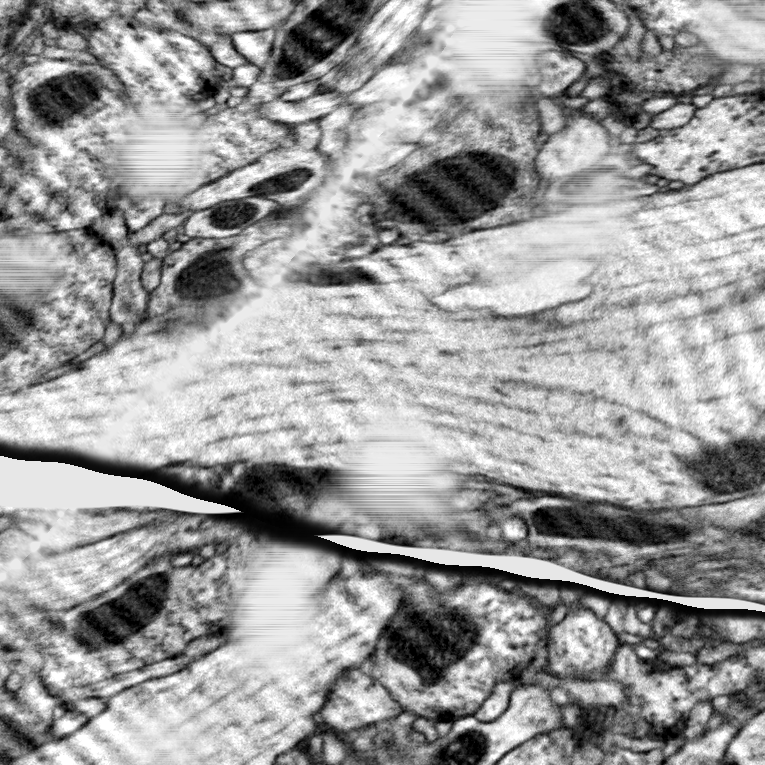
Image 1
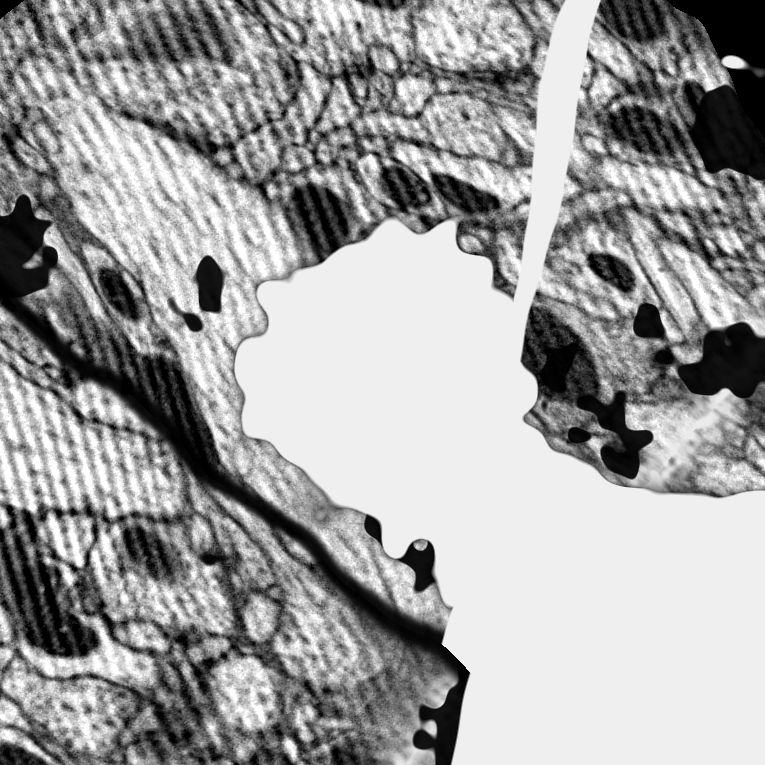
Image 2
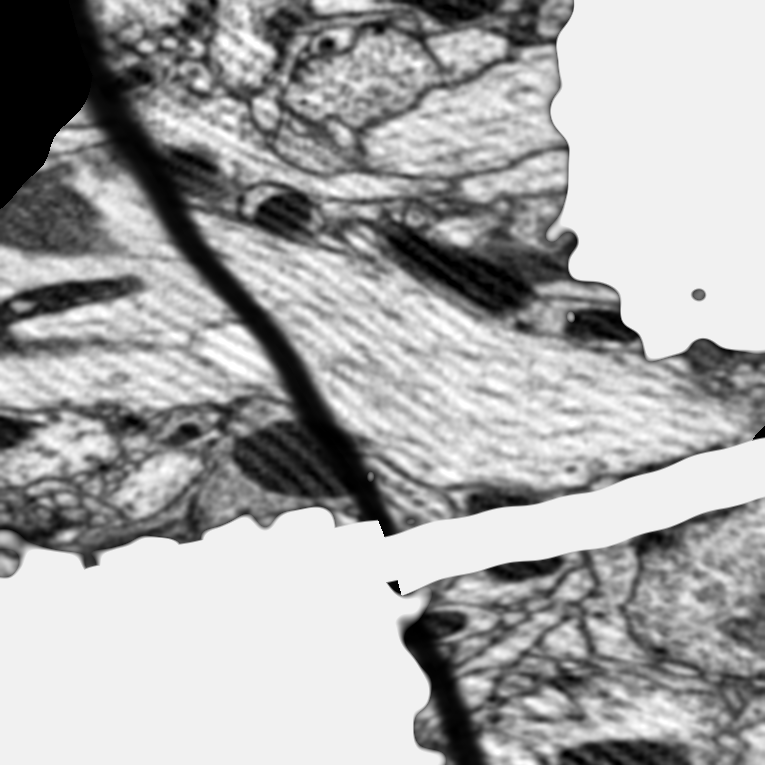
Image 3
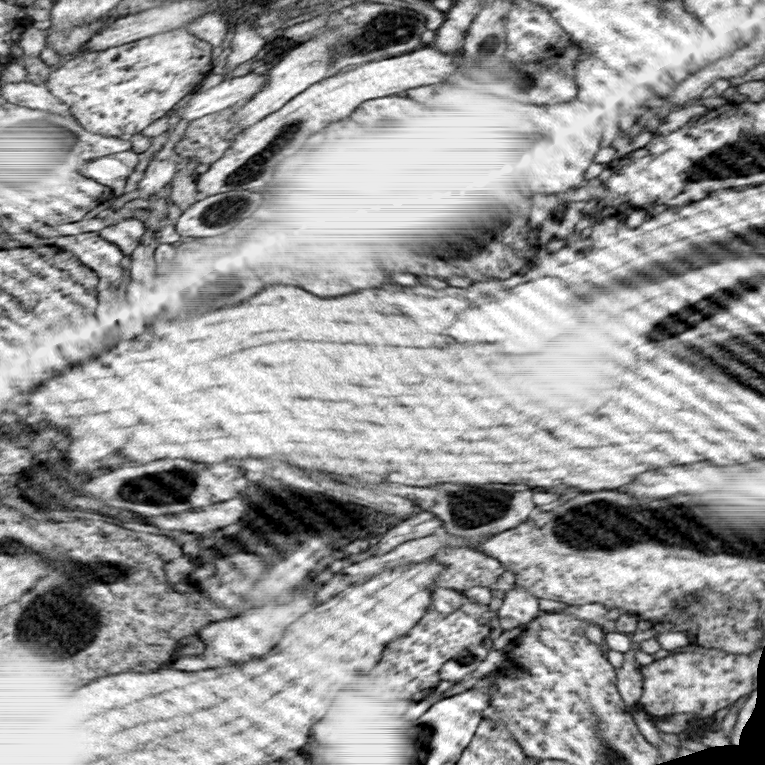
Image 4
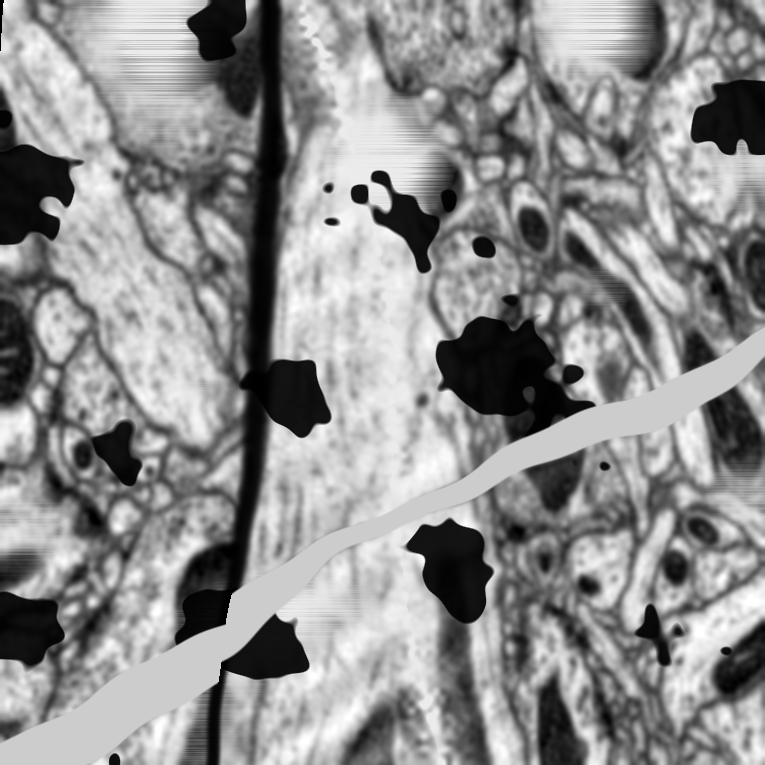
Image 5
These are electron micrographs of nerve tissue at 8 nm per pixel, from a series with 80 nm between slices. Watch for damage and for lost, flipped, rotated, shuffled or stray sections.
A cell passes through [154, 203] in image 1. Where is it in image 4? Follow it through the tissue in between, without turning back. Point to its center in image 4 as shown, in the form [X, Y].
[129, 233]

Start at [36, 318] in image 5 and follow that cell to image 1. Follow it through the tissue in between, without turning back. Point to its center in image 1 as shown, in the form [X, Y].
[358, 702]

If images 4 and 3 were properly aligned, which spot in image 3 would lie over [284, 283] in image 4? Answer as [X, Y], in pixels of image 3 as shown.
[425, 482]

